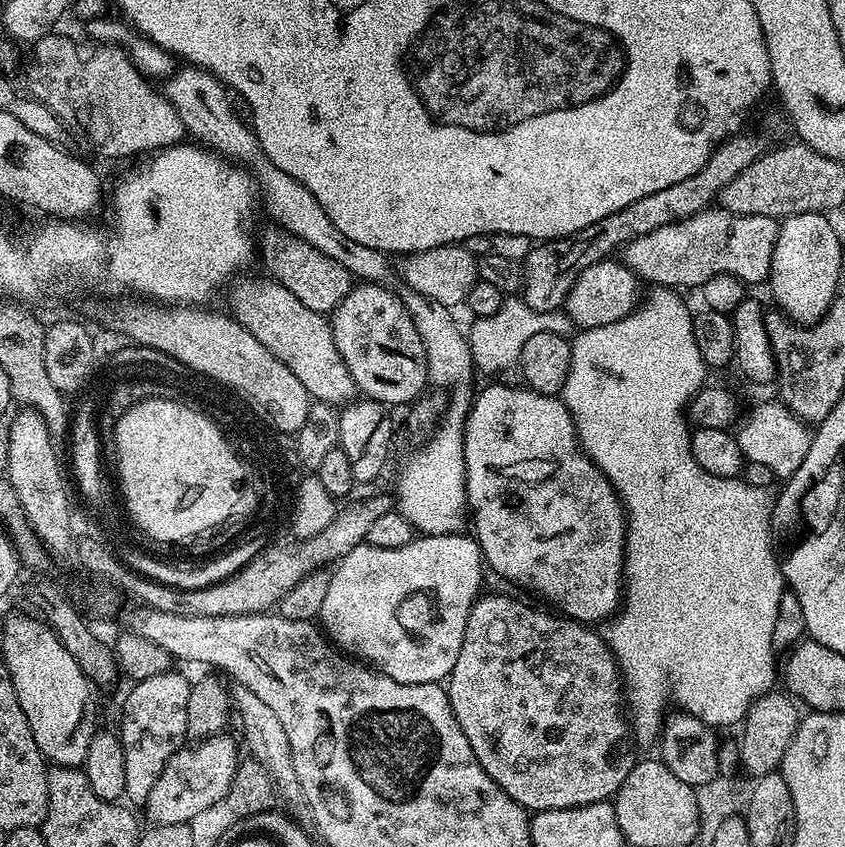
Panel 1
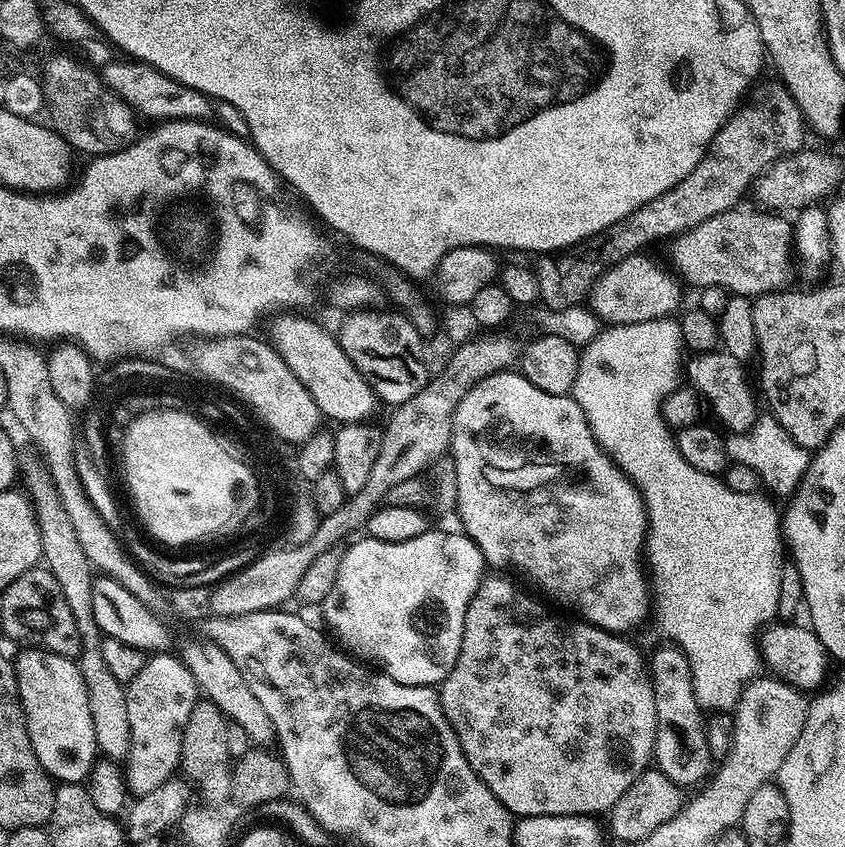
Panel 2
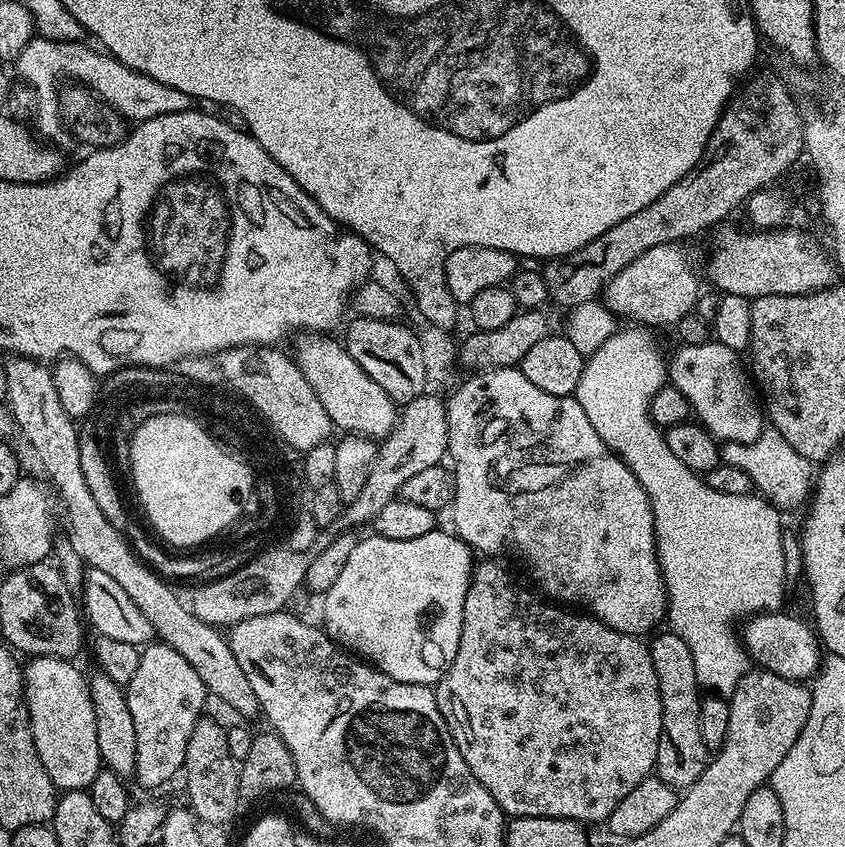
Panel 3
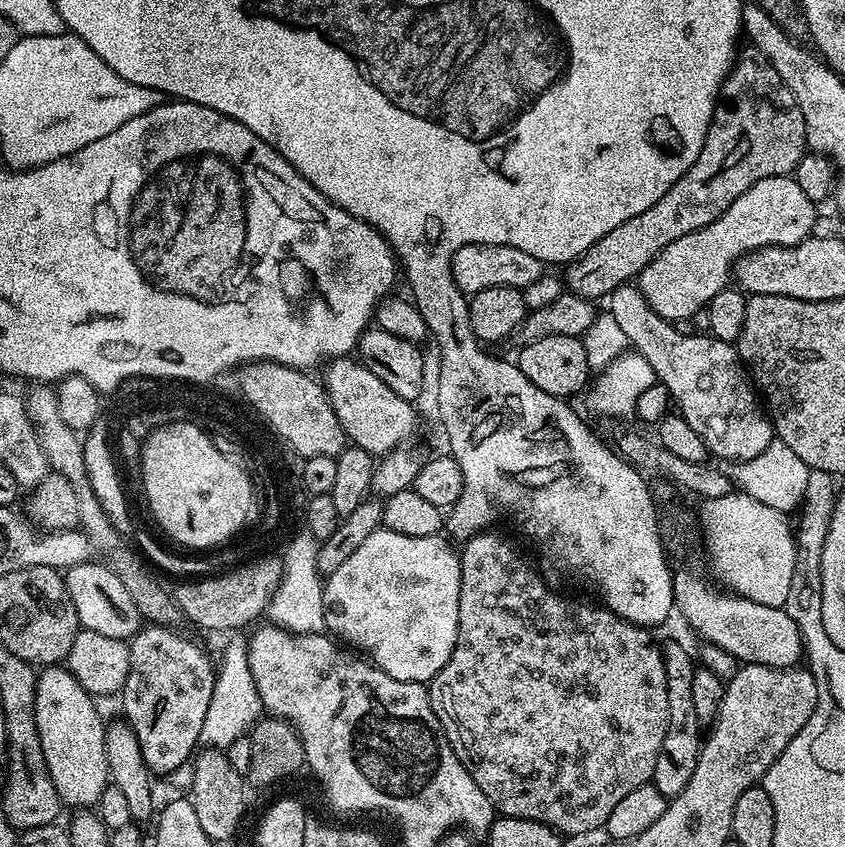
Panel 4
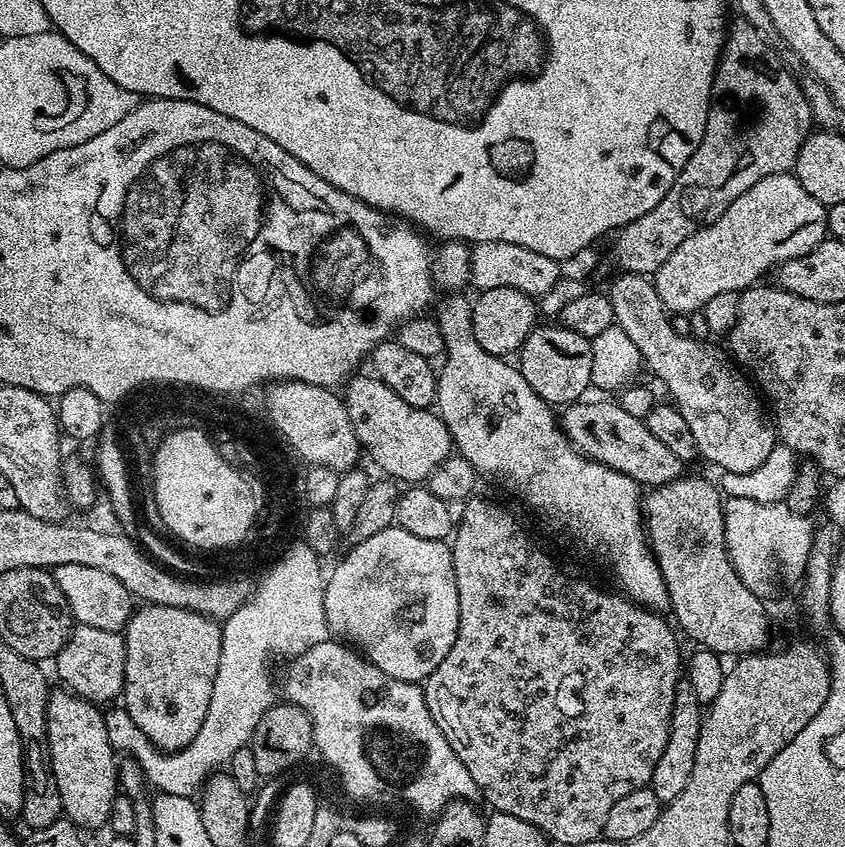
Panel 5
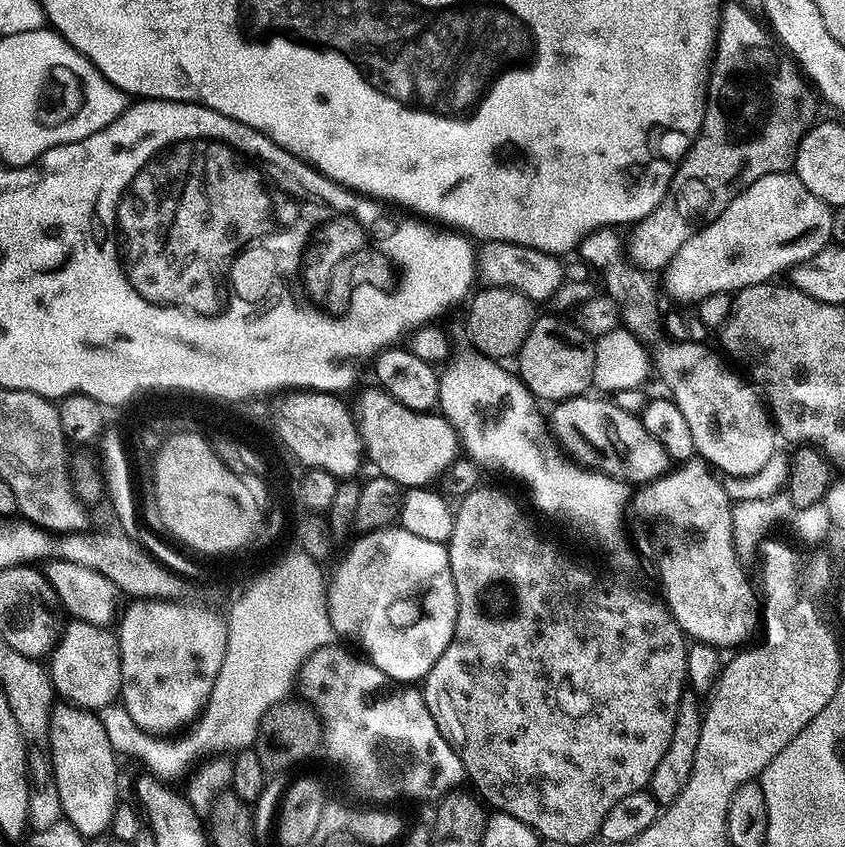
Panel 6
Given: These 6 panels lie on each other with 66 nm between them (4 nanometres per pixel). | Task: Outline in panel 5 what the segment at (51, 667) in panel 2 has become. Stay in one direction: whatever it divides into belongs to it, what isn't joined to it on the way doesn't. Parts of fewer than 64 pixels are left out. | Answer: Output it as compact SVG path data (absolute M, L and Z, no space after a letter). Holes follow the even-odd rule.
M67 690L49 691L46 706L46 760L50 774L58 786L63 815L81 829L104 828L108 822L110 806L118 795L118 756L110 738L106 738L104 712L91 700L84 700Z

